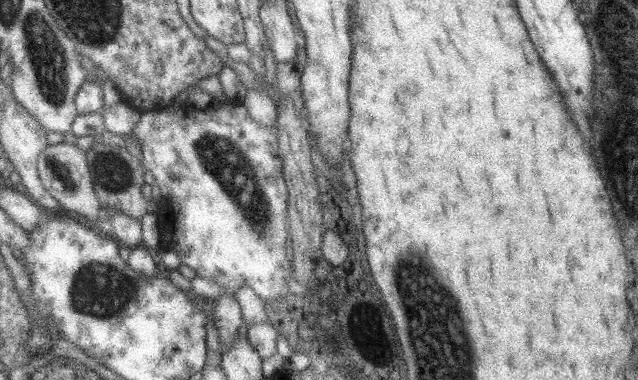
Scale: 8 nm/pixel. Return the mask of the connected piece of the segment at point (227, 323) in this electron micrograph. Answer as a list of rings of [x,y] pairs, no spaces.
[[[223,294],[217,300],[218,308],[215,309],[214,327],[218,330],[222,355],[230,351],[230,347],[238,338],[239,329],[243,325],[243,308],[236,297]]]

